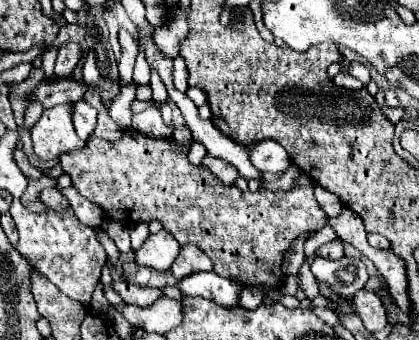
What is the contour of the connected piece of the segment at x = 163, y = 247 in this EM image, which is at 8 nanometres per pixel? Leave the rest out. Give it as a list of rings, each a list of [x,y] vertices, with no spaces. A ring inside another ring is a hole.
[[[160,230],[146,238],[146,242],[136,250],[136,264],[150,266],[154,270],[168,270],[176,260],[180,244],[168,234],[168,230]]]

